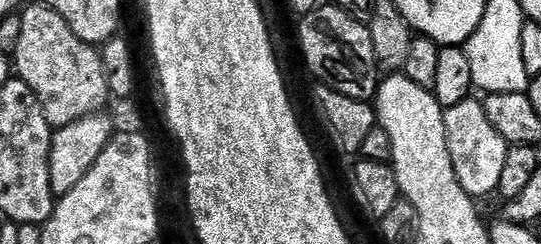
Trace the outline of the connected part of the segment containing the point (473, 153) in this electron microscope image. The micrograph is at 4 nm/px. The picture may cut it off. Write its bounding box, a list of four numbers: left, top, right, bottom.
[445,96,510,200]

